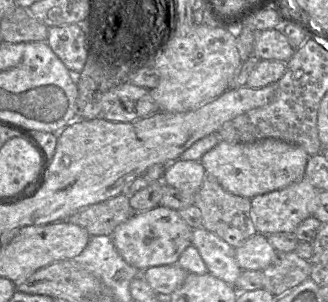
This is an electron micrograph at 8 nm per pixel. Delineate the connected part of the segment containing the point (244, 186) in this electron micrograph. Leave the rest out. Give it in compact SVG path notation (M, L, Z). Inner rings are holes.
M274 138L250 143L220 141L199 160L206 176L215 179L226 191L252 199L257 195L283 189L305 177L308 153L300 146Z

